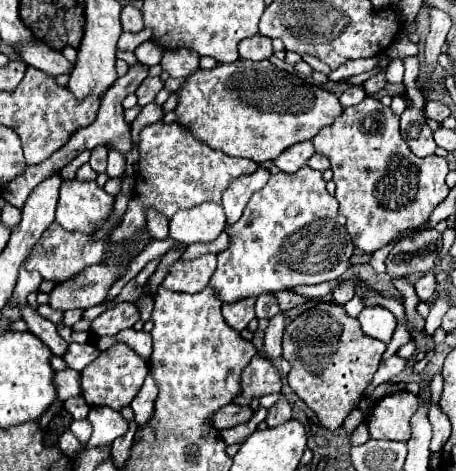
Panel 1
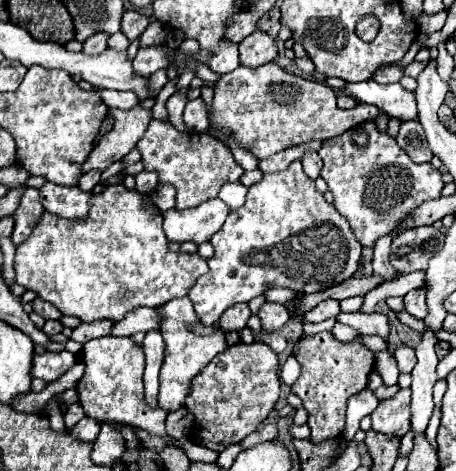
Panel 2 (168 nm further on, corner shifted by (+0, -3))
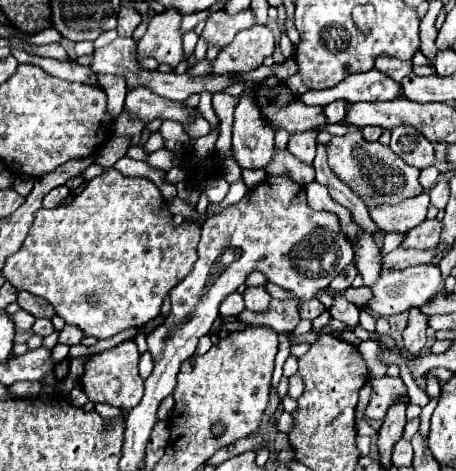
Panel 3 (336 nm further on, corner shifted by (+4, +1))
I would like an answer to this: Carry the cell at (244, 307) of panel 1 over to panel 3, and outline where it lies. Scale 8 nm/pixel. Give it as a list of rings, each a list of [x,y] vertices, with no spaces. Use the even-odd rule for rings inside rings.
[[[238,292],[230,294],[222,304],[220,304],[220,316],[228,318],[228,316],[238,316],[244,310],[244,300]]]

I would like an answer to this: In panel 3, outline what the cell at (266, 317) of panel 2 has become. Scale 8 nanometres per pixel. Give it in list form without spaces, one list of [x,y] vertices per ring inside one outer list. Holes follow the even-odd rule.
[[[246,288],[244,302],[246,308],[252,312],[266,312],[270,308],[270,294],[264,288]]]

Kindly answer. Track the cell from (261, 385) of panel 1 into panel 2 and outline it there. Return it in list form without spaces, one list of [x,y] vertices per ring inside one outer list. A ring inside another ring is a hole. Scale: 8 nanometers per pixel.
[[[262,342],[230,346],[220,356],[214,356],[208,368],[192,380],[192,392],[188,392],[186,400],[186,408],[194,416],[190,438],[220,454],[230,444],[238,444],[242,438],[258,430],[276,406],[278,394],[278,354]]]

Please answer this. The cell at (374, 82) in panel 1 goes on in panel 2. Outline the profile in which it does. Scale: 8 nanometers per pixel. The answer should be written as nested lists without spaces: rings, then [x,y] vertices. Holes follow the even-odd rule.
[[[390,64],[390,66],[382,66],[376,70],[374,80],[380,84],[392,84],[392,82],[400,82],[400,78],[404,76],[406,66],[398,66],[398,64]]]

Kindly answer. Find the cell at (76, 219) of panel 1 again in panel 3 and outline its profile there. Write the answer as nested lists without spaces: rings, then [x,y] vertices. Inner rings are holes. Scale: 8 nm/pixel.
[[[58,186],[58,188],[50,190],[50,192],[44,196],[44,208],[56,208],[56,206],[64,204],[66,198],[68,198],[68,194],[70,194],[70,190],[68,190],[66,186]]]

